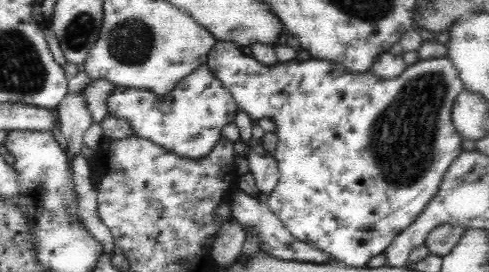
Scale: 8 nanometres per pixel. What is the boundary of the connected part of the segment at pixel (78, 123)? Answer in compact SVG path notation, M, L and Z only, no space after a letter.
M79 93L67 94L57 108L61 118L61 131L67 142L66 158L70 160L72 173L73 160L81 154L85 132L92 126L93 120L86 108L86 100Z

